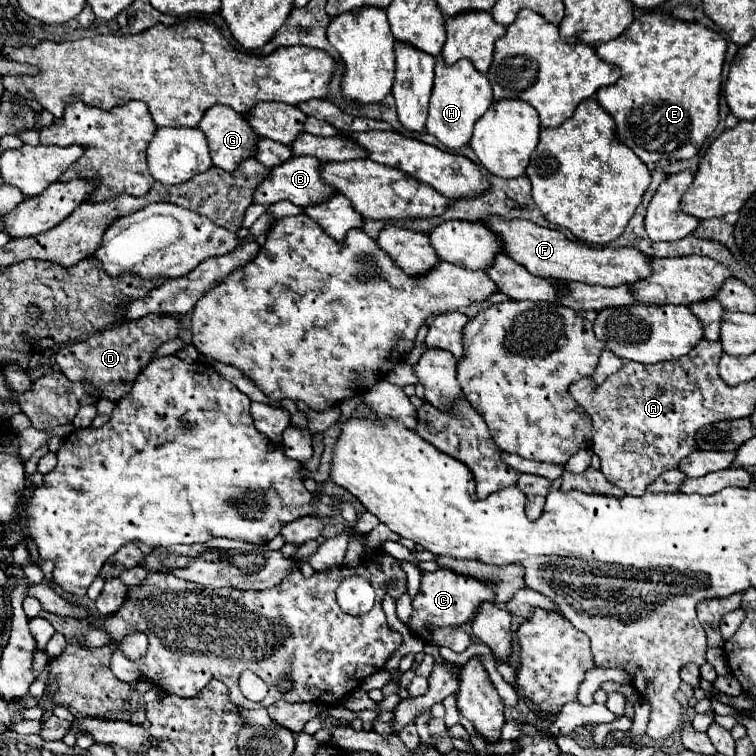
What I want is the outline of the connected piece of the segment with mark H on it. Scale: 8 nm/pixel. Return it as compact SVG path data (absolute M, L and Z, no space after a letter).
M439 55L435 61L435 85L429 101L429 117L427 117L427 133L435 135L449 149L461 149L469 145L475 121L485 113L485 109L493 103L491 83L479 73L469 59L461 59L453 65L447 65Z

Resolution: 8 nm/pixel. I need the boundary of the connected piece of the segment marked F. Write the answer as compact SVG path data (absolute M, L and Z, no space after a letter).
M483 221L493 233L503 239L503 253L519 261L527 271L539 277L553 277L559 281L579 281L587 285L617 287L623 283L635 283L649 277L651 257L637 247L591 247L583 241L571 241L561 231L545 229L529 221Z

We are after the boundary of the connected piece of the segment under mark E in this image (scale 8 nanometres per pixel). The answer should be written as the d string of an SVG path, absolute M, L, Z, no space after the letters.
M661 11L641 15L617 39L597 47L603 61L621 69L619 81L599 89L597 101L615 119L619 139L643 163L691 159L699 153L719 121L725 51L727 43L717 31Z

